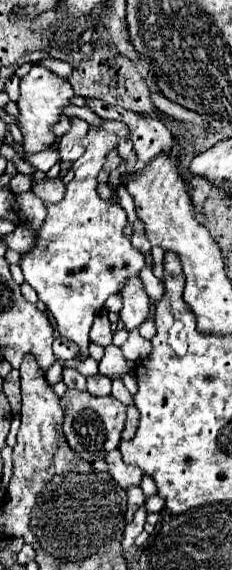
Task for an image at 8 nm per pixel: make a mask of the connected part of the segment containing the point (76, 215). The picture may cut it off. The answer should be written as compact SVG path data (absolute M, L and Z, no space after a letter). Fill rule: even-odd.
M105 120L101 128L93 128L93 126L89 128L89 132L83 140L85 154L77 162L73 162L75 176L67 184L65 198L47 208L47 218L45 218L43 226L37 230L35 244L27 252L23 252L21 260L19 260L25 282L35 288L39 300L45 302L47 310L55 316L59 334L69 338L71 342L75 342L81 348L81 360L87 358L89 330L93 326L95 316L103 310L105 300L123 286L127 276L139 274L141 268L145 266L145 256L141 252L137 252L131 246L131 242L123 236L123 226L127 220L125 210L117 204L109 204L109 202L101 200L97 190L95 190L97 188L97 174L101 170L101 164L105 164L107 152L111 148L115 148L119 144L119 140L123 140L123 138L129 138L129 130L121 122Z

